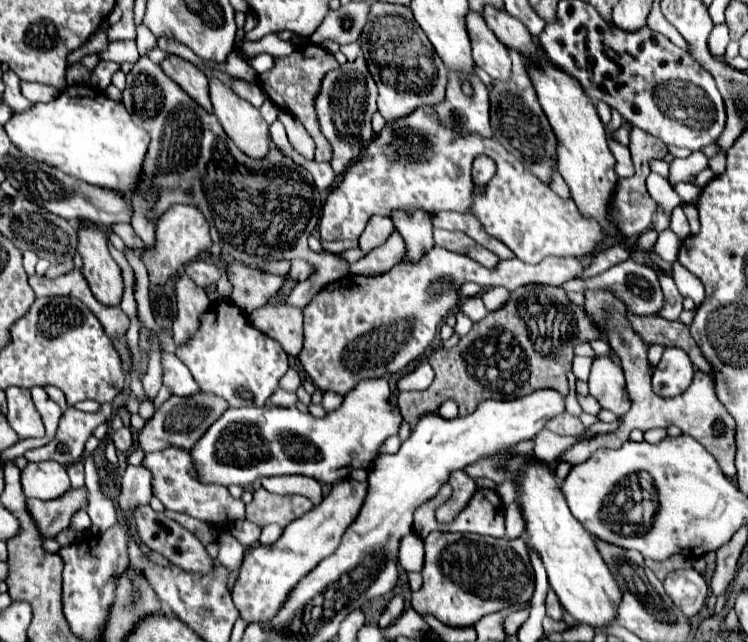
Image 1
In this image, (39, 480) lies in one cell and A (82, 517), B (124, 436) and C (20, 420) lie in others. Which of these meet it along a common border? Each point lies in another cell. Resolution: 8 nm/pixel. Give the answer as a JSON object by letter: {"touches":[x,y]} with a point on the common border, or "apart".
{"A":"apart","B":"apart","C":"apart"}

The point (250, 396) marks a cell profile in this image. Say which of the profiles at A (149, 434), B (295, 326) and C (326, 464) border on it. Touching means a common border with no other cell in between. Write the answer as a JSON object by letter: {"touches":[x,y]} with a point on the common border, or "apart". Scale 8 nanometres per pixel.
{"A":{"touches":[217,396]},"B":{"touches":[268,336]},"C":{"touches":[248,406]}}

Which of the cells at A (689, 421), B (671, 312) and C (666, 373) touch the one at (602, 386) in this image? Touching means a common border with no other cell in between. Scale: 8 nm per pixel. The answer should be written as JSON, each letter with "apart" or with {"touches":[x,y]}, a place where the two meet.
{"A":{"touches":[625,386]},"B":"apart","C":"apart"}

